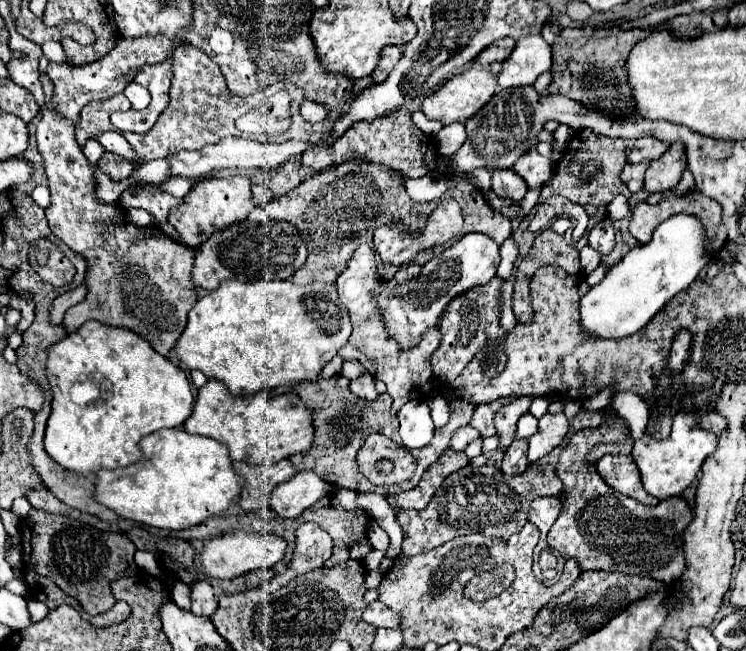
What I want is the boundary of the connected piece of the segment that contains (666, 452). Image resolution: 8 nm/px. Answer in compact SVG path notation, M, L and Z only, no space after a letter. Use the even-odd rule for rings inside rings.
M685 411L677 413L675 421L673 421L673 431L663 441L655 441L647 435L643 435L639 441L635 441L631 455L641 471L641 481L649 495L653 495L657 499L681 495L693 483L697 473L701 471L705 457L715 449L717 437L713 433L697 427L697 415L699 413L695 413L695 415L685 413Z

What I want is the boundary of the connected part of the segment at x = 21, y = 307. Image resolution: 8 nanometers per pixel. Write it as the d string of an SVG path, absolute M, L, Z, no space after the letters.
M13 297L9 301L9 307L17 309L21 313L21 321L19 321L17 329L25 331L34 320L35 303L33 303L33 299L31 297Z

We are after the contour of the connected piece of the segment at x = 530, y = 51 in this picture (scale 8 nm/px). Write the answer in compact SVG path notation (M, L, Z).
M527 35L517 41L513 53L499 73L501 87L533 85L535 79L551 69L551 47L541 35Z

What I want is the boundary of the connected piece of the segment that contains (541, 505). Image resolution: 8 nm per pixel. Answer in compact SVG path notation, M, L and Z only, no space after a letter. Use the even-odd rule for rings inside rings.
M539 497L539 499L533 499L531 501L531 511L529 511L529 521L535 523L541 531L541 539L534 549L534 561L533 561L533 572L536 578L543 582L545 581L540 572L540 567L538 565L539 551L547 547L547 531L553 527L553 523L557 521L559 517L559 511L561 511L561 499L559 497Z

